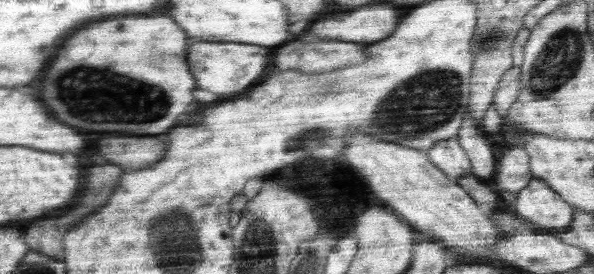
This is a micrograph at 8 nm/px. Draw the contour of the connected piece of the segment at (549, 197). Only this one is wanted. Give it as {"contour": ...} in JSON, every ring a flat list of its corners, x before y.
{"contour":[[532,178,513,199,513,212,517,217,545,231,565,232,574,220,573,207,540,179]]}

